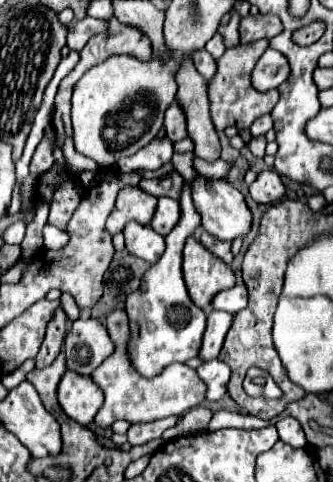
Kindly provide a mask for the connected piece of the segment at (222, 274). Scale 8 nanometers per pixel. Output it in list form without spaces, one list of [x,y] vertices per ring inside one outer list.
[[[189,237],[189,241],[185,241],[183,277],[191,301],[201,309],[209,309],[211,297],[217,291],[235,285],[235,275],[231,267],[209,253],[195,237]]]

